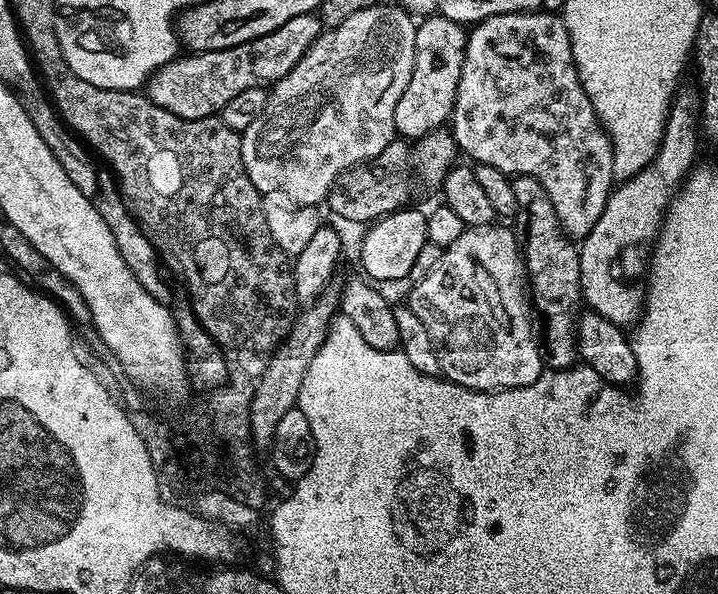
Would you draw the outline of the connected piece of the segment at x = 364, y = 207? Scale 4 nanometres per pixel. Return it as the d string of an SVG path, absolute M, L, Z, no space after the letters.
M393 138L390 146L382 150L382 154L364 164L356 164L342 173L340 179L328 190L326 208L352 224L368 226L383 216L391 216L401 211L411 201L408 199L412 196L412 180L414 184L409 145L403 139Z

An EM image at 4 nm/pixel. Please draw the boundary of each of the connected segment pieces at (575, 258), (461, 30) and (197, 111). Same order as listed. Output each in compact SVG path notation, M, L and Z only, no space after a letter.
M529 176L515 177L512 185L514 198L518 198L518 221L520 220L521 226L524 227L522 259L526 273L526 288L530 293L531 307L538 317L544 366L548 370L570 368L578 360L576 321L582 308L580 254L577 245L560 227L558 214L546 190L542 190L542 186Z
M433 14L421 19L416 26L414 38L414 70L398 106L394 106L394 126L396 136L408 142L415 142L428 132L437 131L449 123L452 115L452 103L456 97L458 78L462 74L464 47L468 41L465 25L450 18Z
M307 12L298 14L298 18L290 18L290 22L278 26L278 30L270 30L270 34L262 34L262 38L254 38L226 50L177 55L151 76L146 85L146 95L158 106L170 110L170 114L178 114L178 118L215 116L223 113L226 102L230 102L230 98L238 98L242 90L268 88L290 74L321 31L319 15Z

